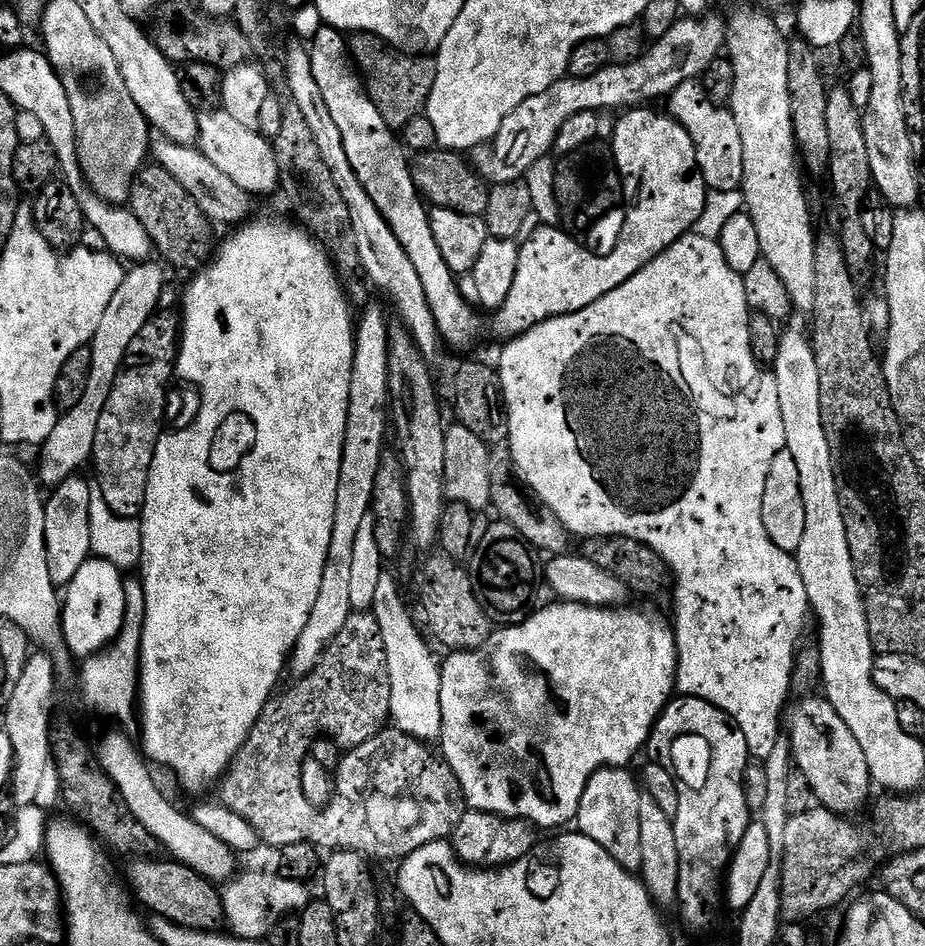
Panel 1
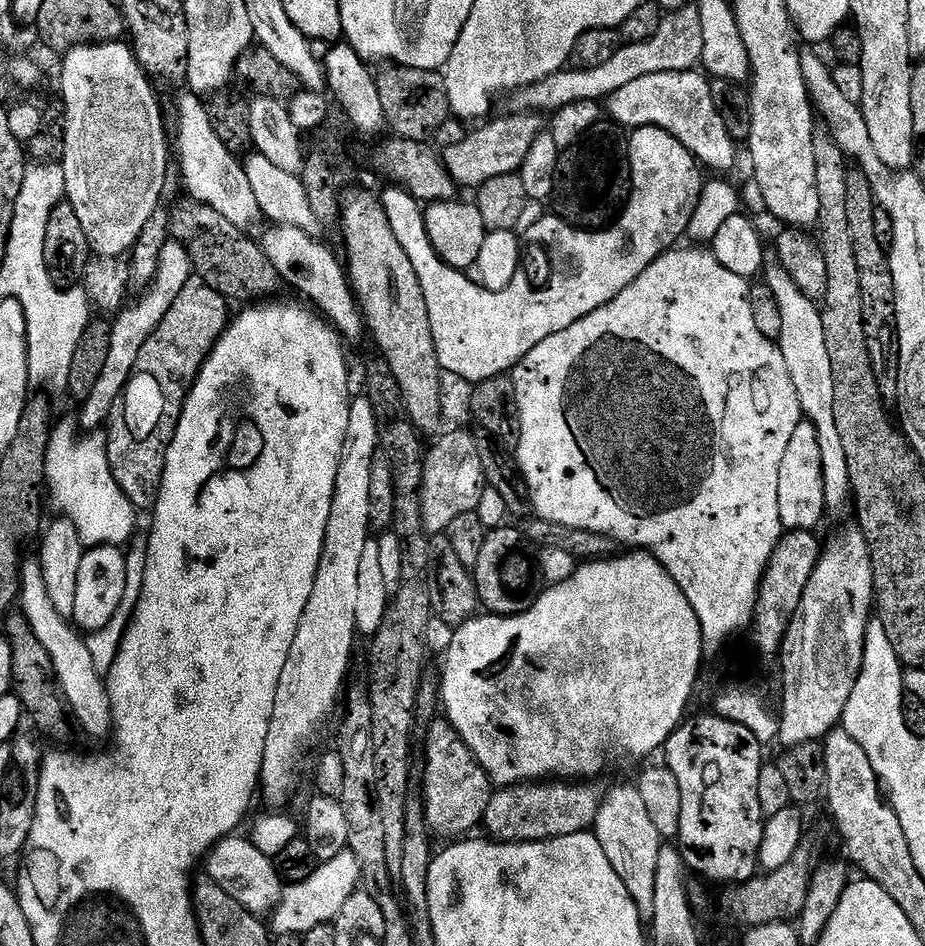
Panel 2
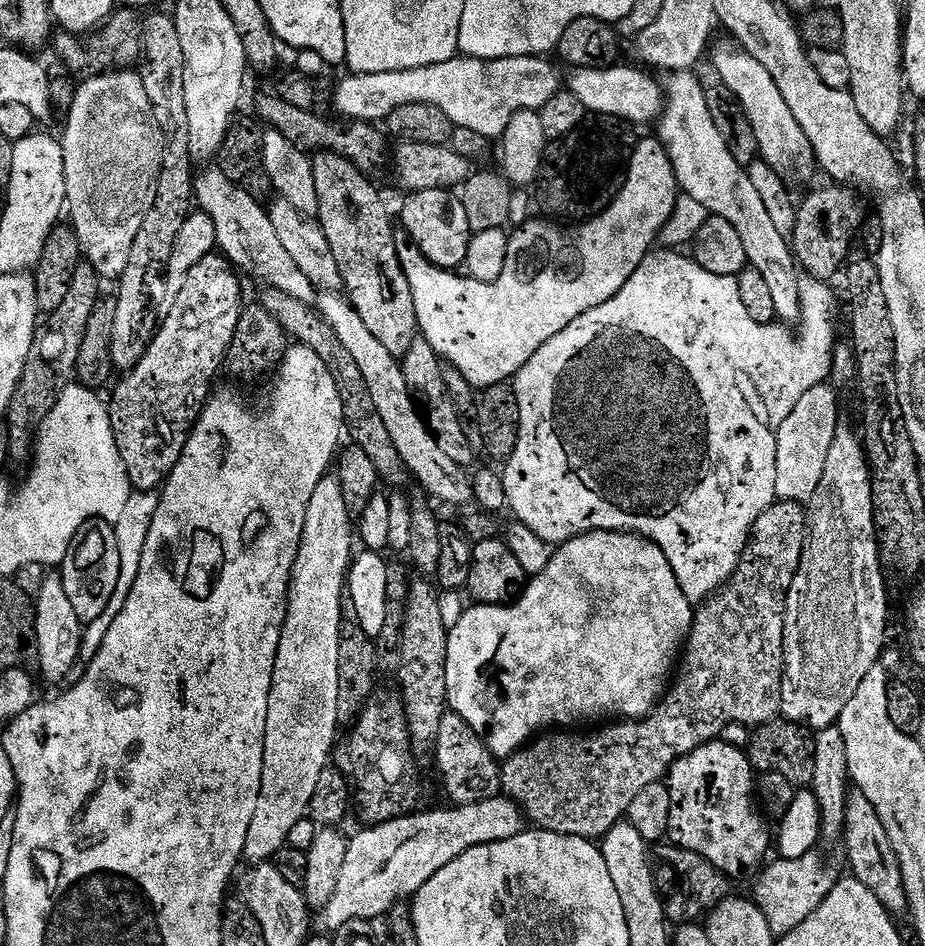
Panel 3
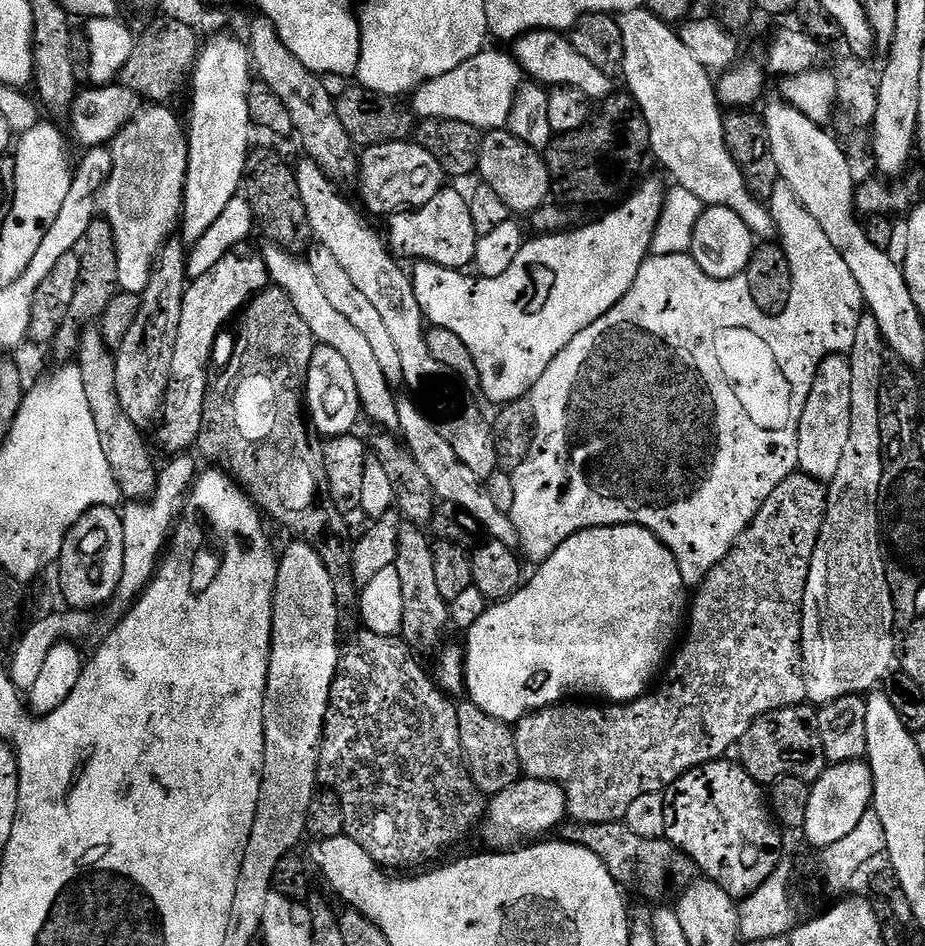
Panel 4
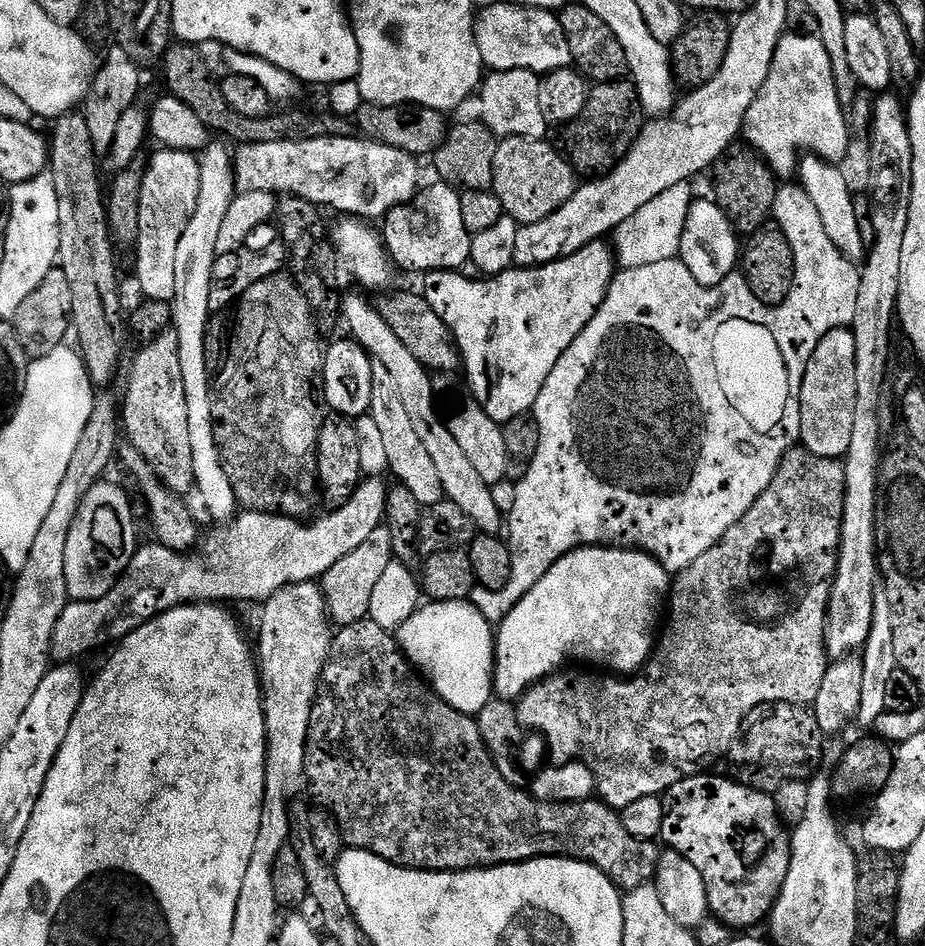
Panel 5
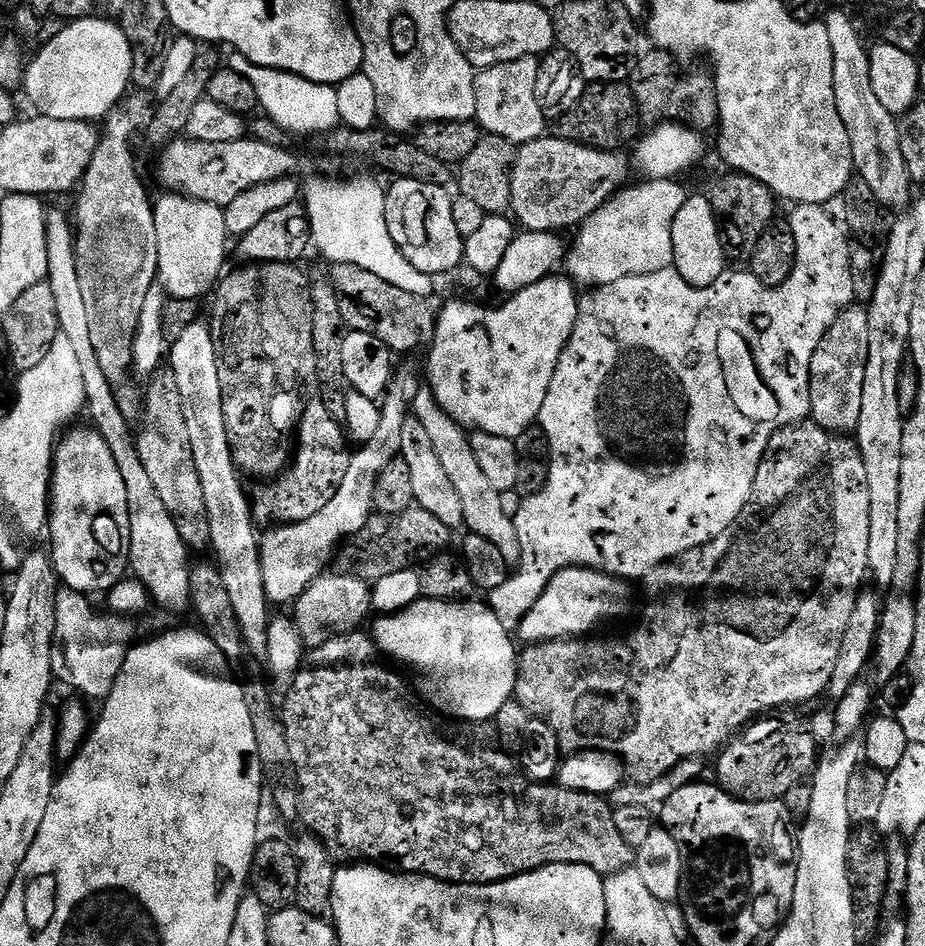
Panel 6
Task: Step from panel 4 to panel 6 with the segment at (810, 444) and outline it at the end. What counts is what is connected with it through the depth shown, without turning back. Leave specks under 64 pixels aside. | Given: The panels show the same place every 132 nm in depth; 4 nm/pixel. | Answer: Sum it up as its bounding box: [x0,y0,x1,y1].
[810,305,869,434]

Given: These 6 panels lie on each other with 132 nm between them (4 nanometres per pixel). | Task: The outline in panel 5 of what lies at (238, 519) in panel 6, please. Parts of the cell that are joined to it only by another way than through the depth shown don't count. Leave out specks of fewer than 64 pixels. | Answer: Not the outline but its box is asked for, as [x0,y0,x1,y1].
[171,142,238,522]

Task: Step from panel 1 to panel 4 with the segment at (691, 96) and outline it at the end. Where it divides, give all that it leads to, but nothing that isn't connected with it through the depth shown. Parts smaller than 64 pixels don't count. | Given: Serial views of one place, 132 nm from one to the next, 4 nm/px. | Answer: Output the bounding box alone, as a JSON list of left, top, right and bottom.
[514,32,613,102]

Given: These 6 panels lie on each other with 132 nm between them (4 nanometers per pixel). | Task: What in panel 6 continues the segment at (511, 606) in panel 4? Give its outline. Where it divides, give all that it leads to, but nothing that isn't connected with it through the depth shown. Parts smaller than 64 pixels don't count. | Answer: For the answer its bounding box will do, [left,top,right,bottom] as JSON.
[518,568,629,645]

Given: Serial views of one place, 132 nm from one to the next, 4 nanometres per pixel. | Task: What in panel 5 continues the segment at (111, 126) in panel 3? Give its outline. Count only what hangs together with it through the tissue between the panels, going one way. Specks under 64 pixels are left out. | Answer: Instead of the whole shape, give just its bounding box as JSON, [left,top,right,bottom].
[134,147,200,302]

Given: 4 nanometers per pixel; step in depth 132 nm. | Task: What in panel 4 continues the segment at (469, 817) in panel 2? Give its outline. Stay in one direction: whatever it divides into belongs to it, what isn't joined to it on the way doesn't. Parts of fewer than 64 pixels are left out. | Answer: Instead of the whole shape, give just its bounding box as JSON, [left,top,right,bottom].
[456,703,521,798]

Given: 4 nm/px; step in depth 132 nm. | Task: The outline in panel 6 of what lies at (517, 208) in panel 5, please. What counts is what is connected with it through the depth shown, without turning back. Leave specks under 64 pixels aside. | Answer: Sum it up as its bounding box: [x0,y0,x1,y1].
[511,136,631,232]

